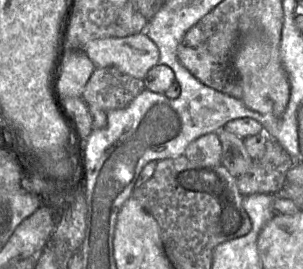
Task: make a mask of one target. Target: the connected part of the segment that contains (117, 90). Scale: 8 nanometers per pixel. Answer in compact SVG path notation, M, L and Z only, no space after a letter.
M96 67L82 93L82 98L88 106L98 107L107 113L126 108L144 89L141 79L122 73L114 67Z

